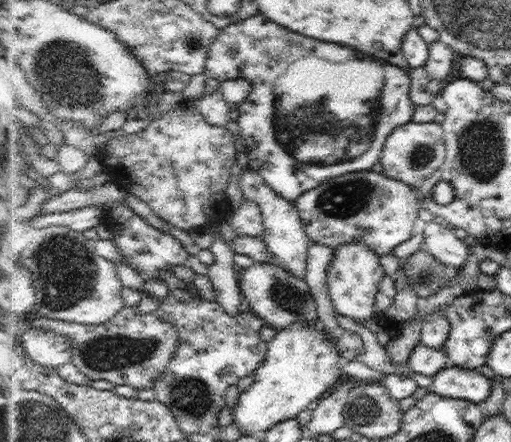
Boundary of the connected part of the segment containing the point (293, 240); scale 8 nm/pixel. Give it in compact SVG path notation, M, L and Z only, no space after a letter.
M247 169L239 178L239 188L243 191L246 200L258 202L262 206L264 221L266 222L265 241L275 256L275 264L287 268L296 276L306 279L310 249L315 243L302 219L296 201L289 201L278 190L273 189L262 173Z

